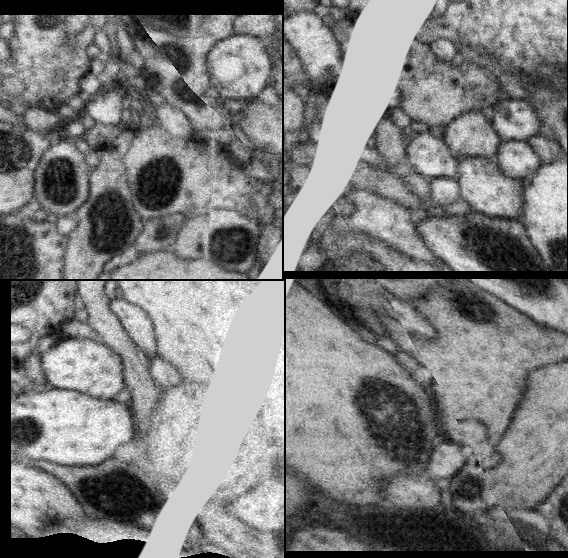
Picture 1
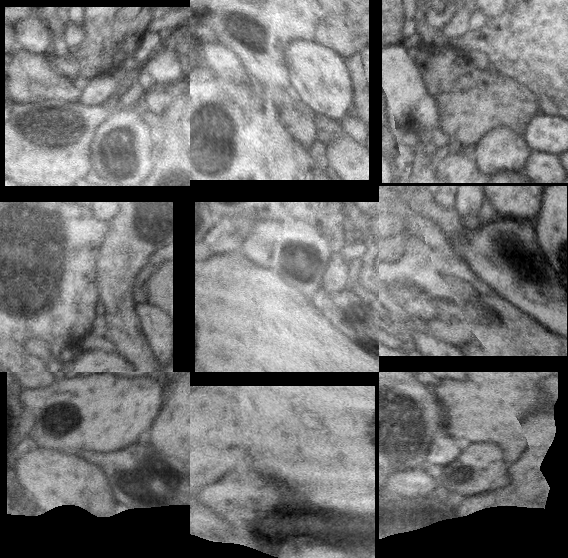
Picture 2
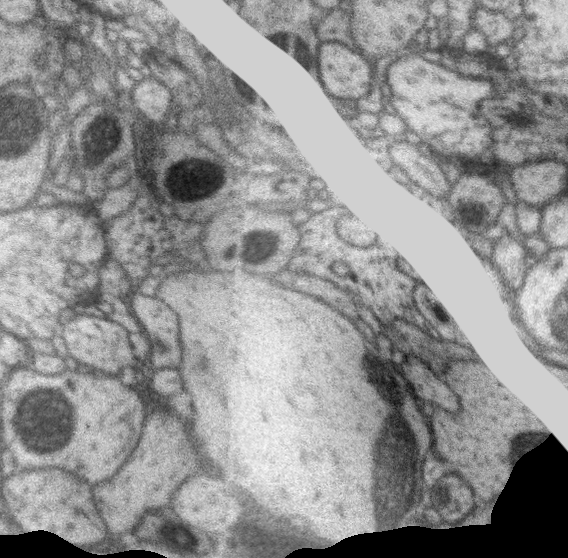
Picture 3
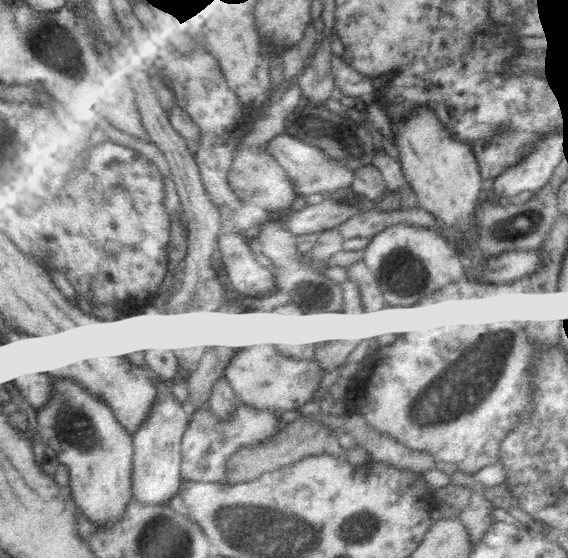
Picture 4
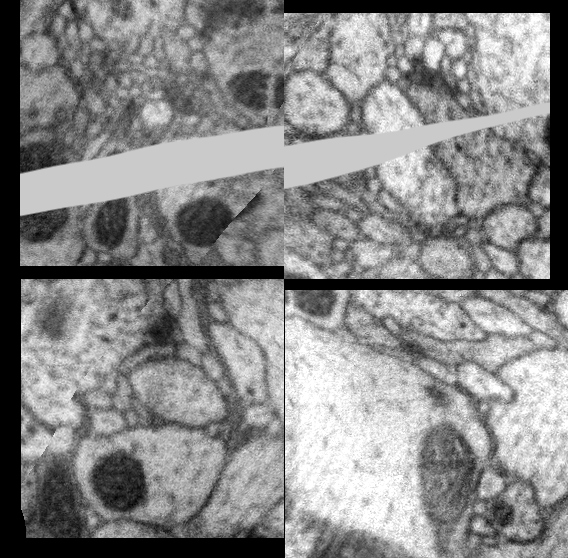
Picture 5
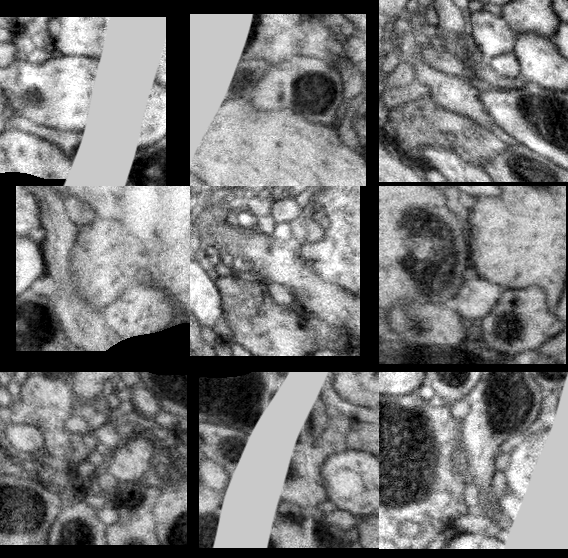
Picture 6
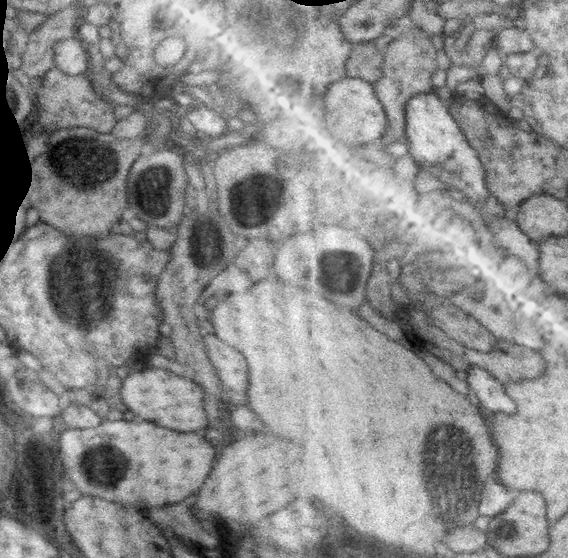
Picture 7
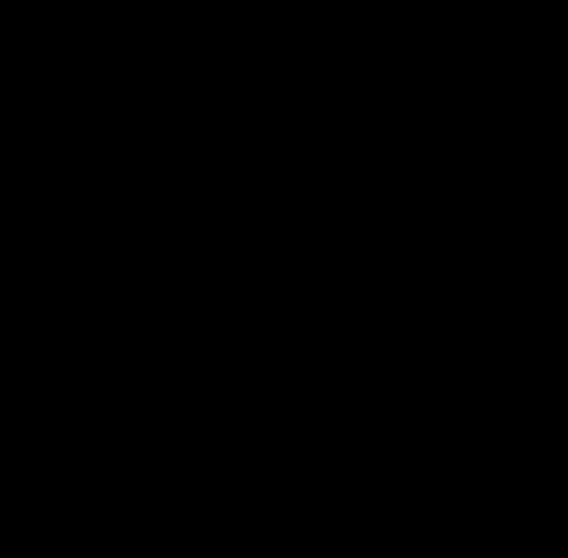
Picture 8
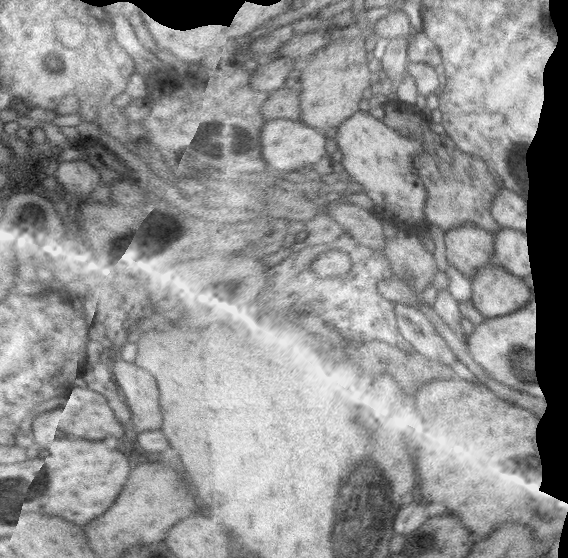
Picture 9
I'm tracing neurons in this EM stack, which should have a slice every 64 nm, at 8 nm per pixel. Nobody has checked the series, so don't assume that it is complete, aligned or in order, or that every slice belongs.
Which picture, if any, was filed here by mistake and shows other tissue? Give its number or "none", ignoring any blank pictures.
4

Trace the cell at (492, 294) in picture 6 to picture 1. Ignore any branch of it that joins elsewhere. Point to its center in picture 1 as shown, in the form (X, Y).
(450, 458)

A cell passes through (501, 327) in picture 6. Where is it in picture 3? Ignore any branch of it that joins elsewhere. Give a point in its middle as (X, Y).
(453, 496)

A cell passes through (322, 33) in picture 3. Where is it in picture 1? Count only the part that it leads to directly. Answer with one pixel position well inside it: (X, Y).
(255, 19)

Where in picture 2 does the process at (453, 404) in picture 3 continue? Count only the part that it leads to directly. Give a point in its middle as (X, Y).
(439, 351)

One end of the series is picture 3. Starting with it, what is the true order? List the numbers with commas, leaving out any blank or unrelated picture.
3, 9, 5, 7, 2, 1, 6

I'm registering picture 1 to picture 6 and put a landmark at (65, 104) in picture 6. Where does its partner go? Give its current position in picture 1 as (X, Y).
(60, 435)

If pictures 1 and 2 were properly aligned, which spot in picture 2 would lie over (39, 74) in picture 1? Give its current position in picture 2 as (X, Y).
(103, 45)

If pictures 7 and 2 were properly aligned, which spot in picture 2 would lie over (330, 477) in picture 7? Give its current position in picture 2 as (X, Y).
(270, 448)

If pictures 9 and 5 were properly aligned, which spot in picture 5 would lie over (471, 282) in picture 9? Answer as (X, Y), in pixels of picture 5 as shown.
(521, 258)

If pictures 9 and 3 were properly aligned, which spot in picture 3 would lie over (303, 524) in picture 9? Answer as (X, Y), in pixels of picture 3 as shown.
(343, 473)

